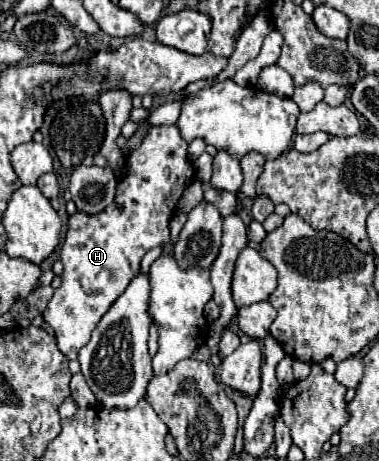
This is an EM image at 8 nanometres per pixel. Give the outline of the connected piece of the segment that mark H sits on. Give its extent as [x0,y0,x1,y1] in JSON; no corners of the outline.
[43,125,195,359]

